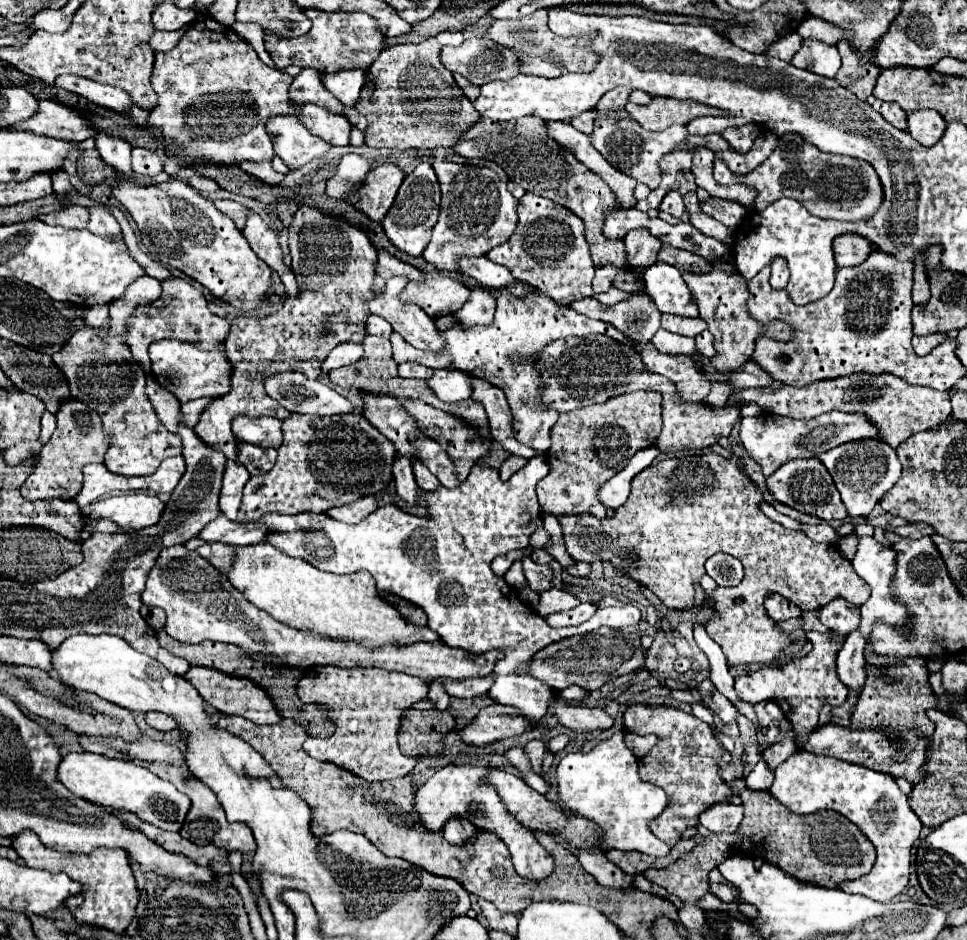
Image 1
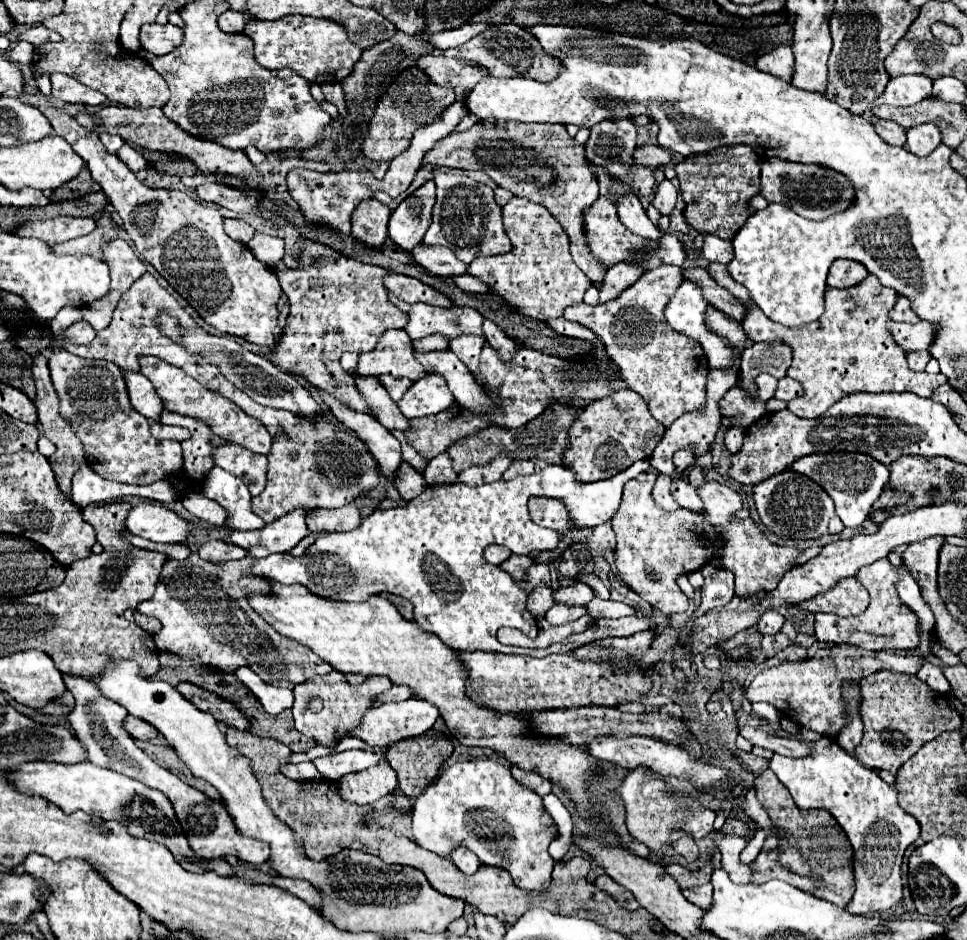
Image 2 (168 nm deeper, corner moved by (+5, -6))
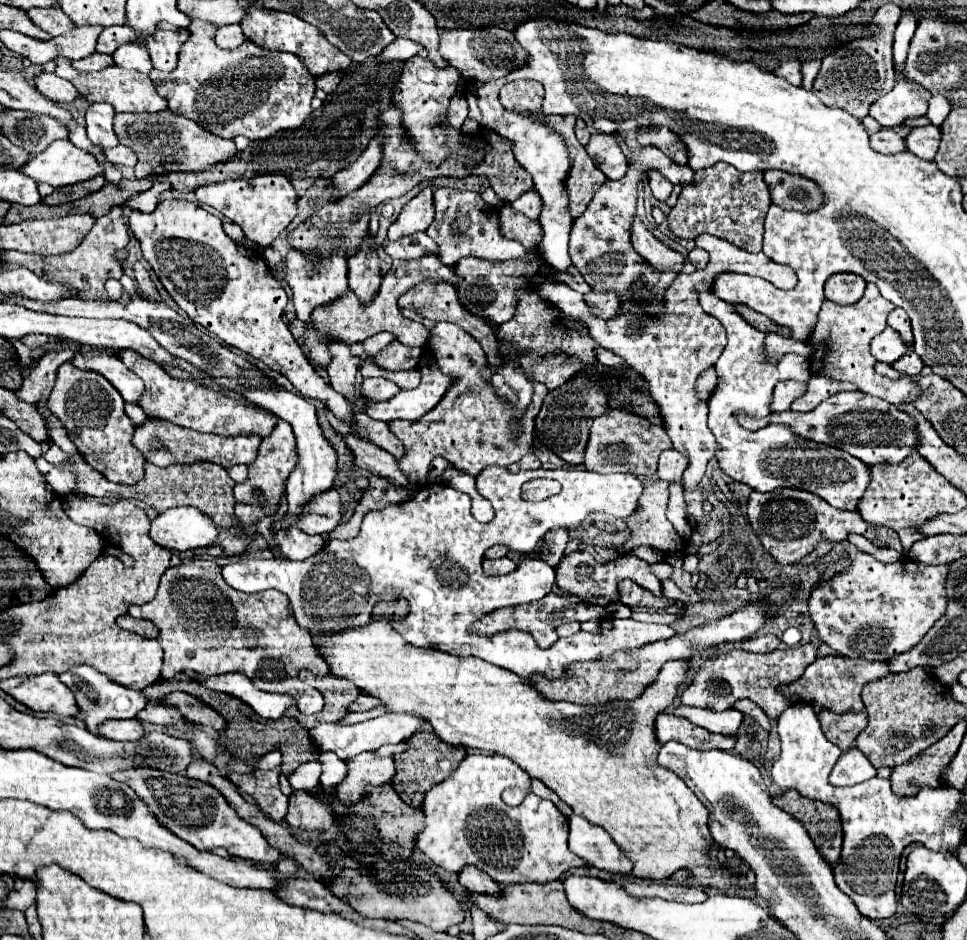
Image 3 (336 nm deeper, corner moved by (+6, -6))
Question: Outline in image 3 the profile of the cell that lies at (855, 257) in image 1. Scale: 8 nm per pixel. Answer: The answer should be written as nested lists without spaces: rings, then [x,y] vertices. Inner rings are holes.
[[[837,273],[831,275],[825,283],[825,297],[837,305],[851,305],[859,301],[865,293],[865,281],[859,275]]]

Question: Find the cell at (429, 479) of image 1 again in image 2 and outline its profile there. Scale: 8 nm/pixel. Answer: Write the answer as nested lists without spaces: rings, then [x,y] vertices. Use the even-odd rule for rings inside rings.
[[[402,463],[398,471],[398,481],[394,483],[394,487],[400,491],[404,501],[410,501],[426,489],[426,481],[422,473],[418,473],[414,467],[408,467],[408,463]]]

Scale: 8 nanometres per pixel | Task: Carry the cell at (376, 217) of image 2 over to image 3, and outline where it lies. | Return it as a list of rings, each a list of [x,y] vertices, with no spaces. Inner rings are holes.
[[[367,237],[363,241],[361,251],[357,251],[355,257],[349,259],[349,287],[363,303],[369,303],[379,291],[379,285],[381,285],[379,245],[371,249],[369,237]]]

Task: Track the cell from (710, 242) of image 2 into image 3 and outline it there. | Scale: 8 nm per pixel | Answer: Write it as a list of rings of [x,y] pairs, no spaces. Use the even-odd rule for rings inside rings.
[[[707,233],[699,235],[695,239],[695,245],[708,251],[709,265],[703,271],[695,271],[691,275],[679,273],[673,285],[667,289],[665,313],[655,319],[643,319],[643,315],[639,317],[639,315],[627,315],[625,311],[619,311],[619,315],[611,319],[611,323],[603,323],[603,319],[595,319],[595,315],[591,315],[591,309],[585,305],[583,295],[573,291],[571,287],[545,279],[537,289],[537,293],[545,301],[559,307],[565,315],[583,319],[583,323],[587,323],[591,331],[591,337],[601,347],[623,357],[627,365],[635,369],[649,383],[651,389],[649,395],[661,409],[661,417],[665,421],[665,429],[673,441],[673,447],[689,459],[687,469],[683,473],[685,491],[695,491],[699,487],[709,459],[719,450],[715,437],[707,427],[707,403],[699,403],[699,399],[695,399],[695,381],[703,369],[715,365],[715,361],[719,359],[719,355],[727,345],[725,327],[717,319],[701,311],[699,293],[711,291],[715,277],[725,271],[763,277],[781,289],[793,289],[797,283],[797,275],[791,267],[771,263],[771,259],[767,259],[763,253],[747,253]]]

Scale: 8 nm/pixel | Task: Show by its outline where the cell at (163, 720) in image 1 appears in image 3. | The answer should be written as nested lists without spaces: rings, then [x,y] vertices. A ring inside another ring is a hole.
[[[125,719],[125,721],[103,721],[99,725],[99,735],[113,741],[137,741],[145,735],[145,731],[137,719]]]

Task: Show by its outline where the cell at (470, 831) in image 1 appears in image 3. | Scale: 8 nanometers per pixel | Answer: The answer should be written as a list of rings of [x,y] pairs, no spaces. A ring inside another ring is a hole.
[[[465,867],[459,875],[459,883],[471,891],[471,893],[483,893],[483,895],[499,895],[503,889],[499,887],[499,883],[495,883],[493,879],[489,879],[487,873],[483,871],[475,871],[475,867]]]

